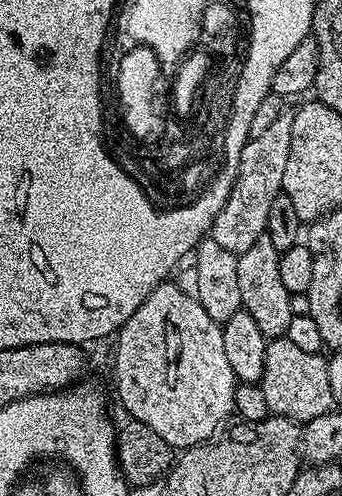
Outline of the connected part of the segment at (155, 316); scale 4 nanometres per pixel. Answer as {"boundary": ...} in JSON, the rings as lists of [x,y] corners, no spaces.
{"boundary":[[[168,280],[153,288],[141,308],[125,320],[114,339],[118,405],[126,409],[132,419],[153,428],[172,448],[200,446],[203,442],[212,441],[235,409],[237,381],[225,356],[222,332],[222,325],[215,322],[205,308],[201,308],[199,299],[187,296],[174,281]]]}

